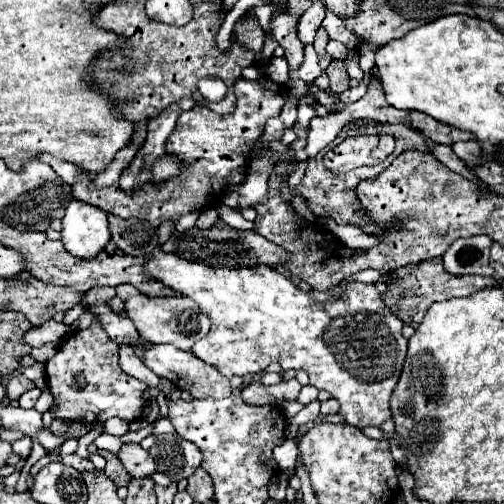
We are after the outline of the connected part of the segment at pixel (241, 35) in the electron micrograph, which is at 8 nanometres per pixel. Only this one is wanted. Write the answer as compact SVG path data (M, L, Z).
M250 13L242 15L234 27L234 39L240 41L240 45L244 45L246 49L252 49L254 53L260 53L264 47L264 31L258 23L258 19Z

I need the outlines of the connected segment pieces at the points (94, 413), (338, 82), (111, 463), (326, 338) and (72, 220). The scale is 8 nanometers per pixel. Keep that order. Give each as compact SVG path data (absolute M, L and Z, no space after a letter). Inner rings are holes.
M94 321L88 329L82 331L74 331L58 349L58 353L46 363L46 377L48 377L48 387L50 393L54 395L54 407L56 411L52 413L54 419L70 419L70 421L80 421L80 423L96 423L96 421L108 421L110 417L120 417L126 421L138 421L142 419L142 409L144 409L144 399L142 393L146 391L148 385L144 385L142 381L126 375L120 365L118 365L118 345L104 333L102 325L98 321ZM82 373L88 381L88 385L84 389L80 389L74 383L74 375Z
M332 59L330 65L328 65L328 69L326 69L326 75L328 75L328 81L330 81L330 87L326 89L326 93L340 95L340 93L344 93L346 89L350 89L350 75L348 75L348 71L346 71L344 61Z
M98 449L98 453L106 459L106 469L104 469L104 473L118 485L118 487L126 487L128 483L130 483L130 473L124 469L124 465L120 463L120 459L114 455L114 453L110 453L110 451L104 451L104 449Z
M156 249L144 265L146 273L174 291L188 295L194 299L202 313L212 319L210 333L200 339L192 353L216 367L224 377L234 375L258 375L270 363L278 363L282 371L306 371L310 383L316 389L326 389L340 401L340 415L354 427L364 429L368 425L382 425L392 417L390 413L390 395L400 379L402 363L406 357L408 341L402 335L402 321L384 305L376 285L372 283L346 283L340 293L332 291L300 291L290 279L280 275L276 269L268 265L256 267L240 267L240 269L224 269L224 267L208 267L202 263L192 263L180 259L178 255L164 253Z
M74 199L66 207L62 225L64 227L60 231L60 241L64 249L80 259L96 257L110 241L106 213L82 201Z

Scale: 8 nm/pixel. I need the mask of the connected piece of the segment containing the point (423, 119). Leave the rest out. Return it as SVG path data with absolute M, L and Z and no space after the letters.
M412 111L410 113L410 119L412 119L412 125L416 129L420 129L424 135L428 135L430 139L434 139L436 143L442 143L442 145L452 145L456 141L470 141L470 139L476 139L472 137L472 133L464 133L460 129L452 129L452 127L446 127L442 125L440 121L420 113L420 111Z

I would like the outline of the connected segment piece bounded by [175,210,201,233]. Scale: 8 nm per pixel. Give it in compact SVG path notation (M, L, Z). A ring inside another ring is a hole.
M196 210L187 215L182 216L176 223L175 231L180 231L180 233L182 233L182 231L185 231L186 229L188 231L188 229L194 227L197 219L199 218L200 213L200 210Z

